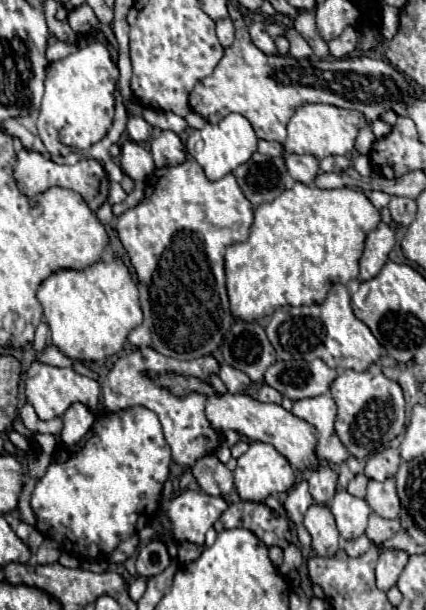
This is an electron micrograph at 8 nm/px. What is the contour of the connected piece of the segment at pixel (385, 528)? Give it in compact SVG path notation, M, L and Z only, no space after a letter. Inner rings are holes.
M371 515L365 535L367 535L373 543L383 543L383 541L389 539L395 531L399 531L399 527L401 527L401 525L399 525L397 519L389 521L389 519L383 519L383 517L379 517L379 515Z

